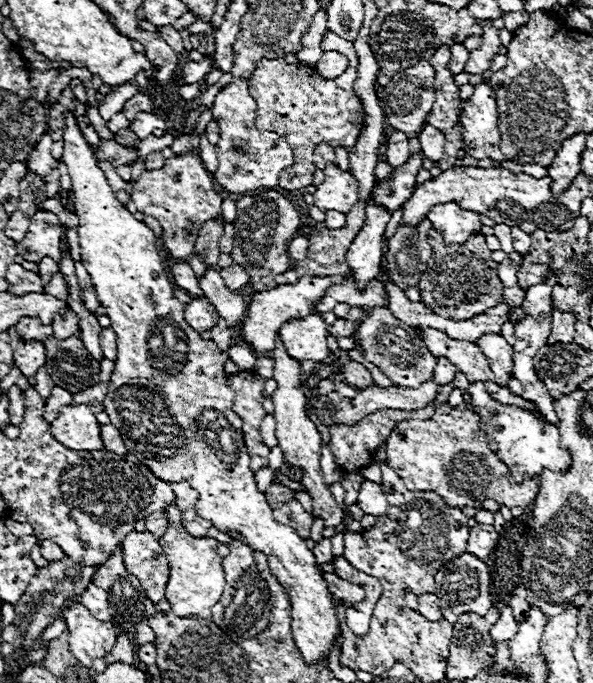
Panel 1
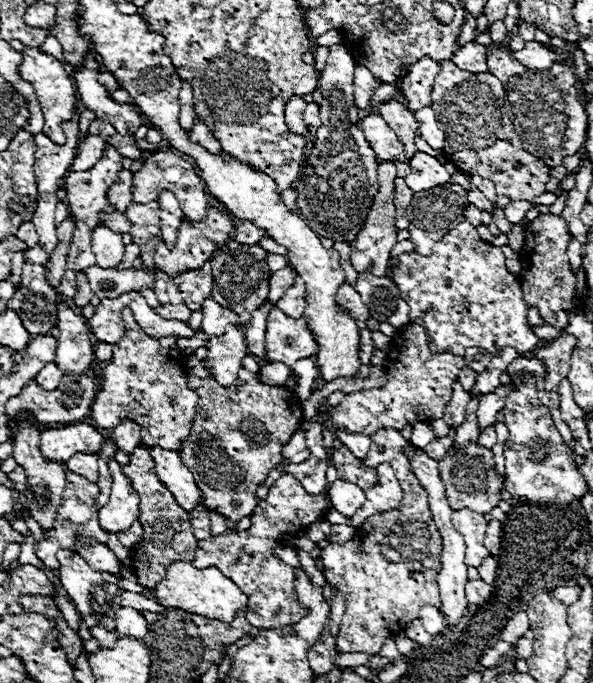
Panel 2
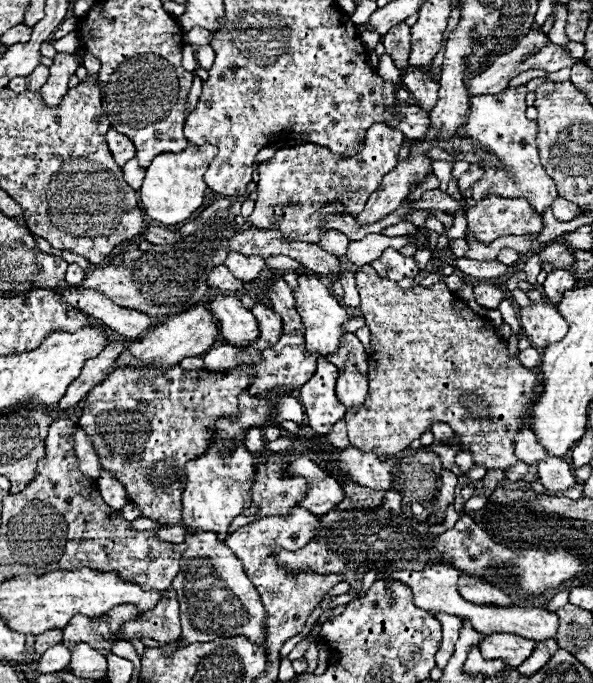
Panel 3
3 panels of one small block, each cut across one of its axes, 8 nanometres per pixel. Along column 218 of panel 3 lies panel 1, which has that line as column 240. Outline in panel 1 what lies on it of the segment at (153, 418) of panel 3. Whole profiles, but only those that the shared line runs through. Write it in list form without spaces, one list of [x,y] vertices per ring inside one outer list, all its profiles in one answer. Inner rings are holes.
[[[238,372],[228,378],[228,386],[236,390],[234,398],[234,412],[242,418],[242,432],[244,432],[244,442],[250,454],[250,462],[254,472],[260,466],[268,466],[268,454],[270,448],[262,444],[260,438],[260,422],[266,416],[262,408],[262,390],[264,390],[266,378],[262,378],[256,372]]]

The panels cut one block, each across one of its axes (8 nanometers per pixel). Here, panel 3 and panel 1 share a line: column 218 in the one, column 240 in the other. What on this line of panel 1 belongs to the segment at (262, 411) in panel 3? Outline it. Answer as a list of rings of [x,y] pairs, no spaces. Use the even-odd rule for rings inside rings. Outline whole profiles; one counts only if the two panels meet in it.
[[[72,112],[66,114],[62,160],[74,186],[74,206],[80,220],[78,238],[82,264],[88,270],[92,284],[96,286],[96,294],[102,308],[106,310],[106,316],[112,320],[112,330],[116,332],[118,342],[118,358],[114,362],[116,366],[110,380],[110,392],[104,400],[104,412],[110,416],[110,422],[122,432],[122,440],[128,452],[134,454],[142,464],[146,464],[160,480],[186,480],[198,492],[196,508],[202,518],[210,520],[224,532],[240,534],[240,540],[246,540],[246,544],[266,554],[270,572],[274,572],[276,580],[286,588],[292,602],[292,636],[296,640],[296,646],[306,662],[318,662],[322,656],[330,654],[330,646],[340,632],[332,594],[328,592],[328,586],[320,570],[316,568],[316,560],[306,548],[304,540],[298,536],[298,532],[294,532],[294,528],[278,524],[272,518],[272,508],[266,504],[266,496],[260,494],[256,486],[254,472],[250,468],[250,456],[242,438],[242,420],[232,410],[234,390],[226,384],[224,362],[228,360],[228,354],[220,352],[212,340],[202,340],[200,334],[186,324],[184,304],[172,296],[174,284],[168,280],[162,266],[162,256],[160,248],[156,246],[154,232],[146,224],[136,220],[116,200]]]

